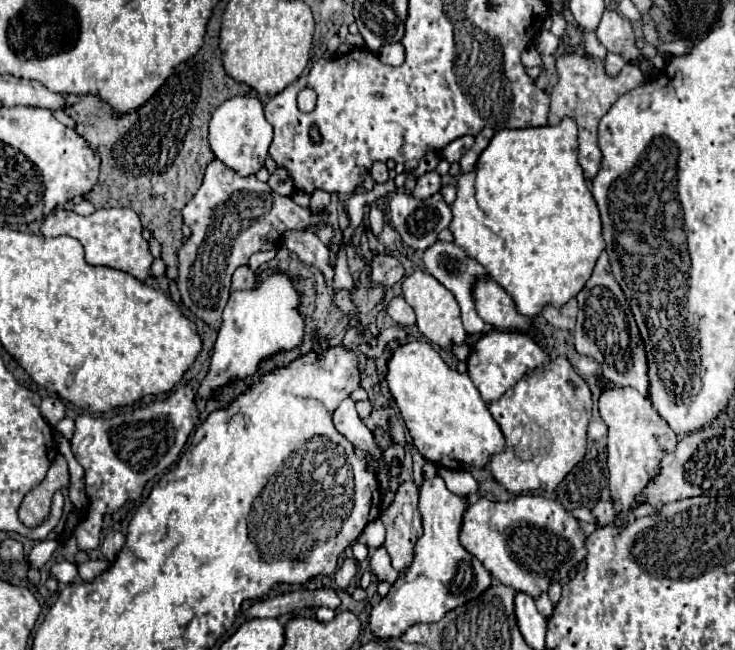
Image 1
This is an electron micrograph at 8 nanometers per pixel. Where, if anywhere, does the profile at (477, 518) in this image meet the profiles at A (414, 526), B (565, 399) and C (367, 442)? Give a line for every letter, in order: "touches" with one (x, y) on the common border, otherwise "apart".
A: apart
B: touches (526, 492)
C: apart

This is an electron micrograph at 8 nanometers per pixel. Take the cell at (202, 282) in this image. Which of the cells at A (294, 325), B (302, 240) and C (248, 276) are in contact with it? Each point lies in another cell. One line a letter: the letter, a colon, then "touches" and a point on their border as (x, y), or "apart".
A: touches (224, 309)
B: touches (294, 229)
C: touches (232, 274)

